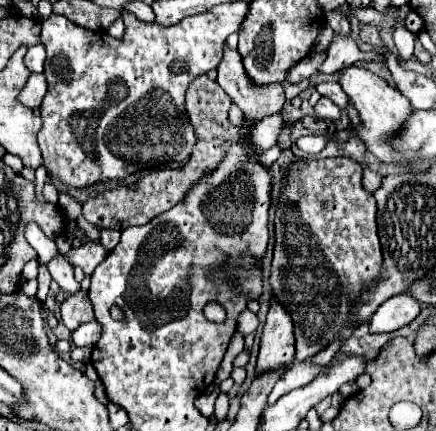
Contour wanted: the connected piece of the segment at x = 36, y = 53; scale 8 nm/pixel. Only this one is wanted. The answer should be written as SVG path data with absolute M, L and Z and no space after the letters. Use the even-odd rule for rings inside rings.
M36 44L36 46L28 48L26 66L28 66L32 72L42 72L42 68L44 68L44 58L46 58L44 46L42 46L42 44Z

